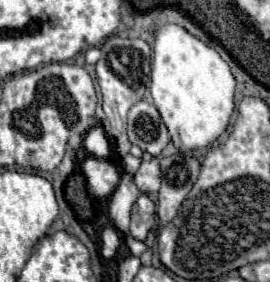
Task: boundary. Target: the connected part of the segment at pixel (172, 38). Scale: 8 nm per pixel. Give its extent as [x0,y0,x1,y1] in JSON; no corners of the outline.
[151,23,235,151]

